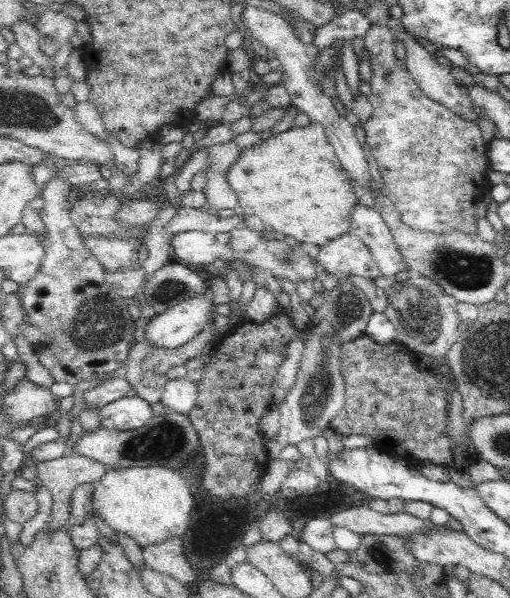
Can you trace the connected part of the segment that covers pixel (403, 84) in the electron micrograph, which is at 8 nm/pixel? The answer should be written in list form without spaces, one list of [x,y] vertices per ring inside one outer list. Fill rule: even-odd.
[[[372,24],[363,36],[372,69],[369,100],[373,105],[372,115],[363,124],[363,129],[382,176],[385,192],[396,207],[401,222],[414,229],[430,233],[459,231],[478,235],[474,211],[488,189],[492,188],[486,178],[486,171],[491,169],[486,154],[487,143],[476,123],[465,121],[420,90],[416,80],[410,75],[405,60],[396,57],[396,38],[390,28],[376,24]]]

